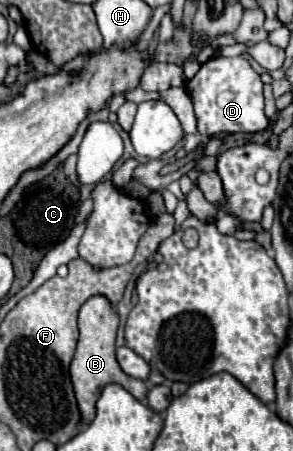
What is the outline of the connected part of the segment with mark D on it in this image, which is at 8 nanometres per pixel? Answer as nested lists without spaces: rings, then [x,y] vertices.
[[[212,57],[200,67],[196,77],[186,83],[186,89],[192,97],[198,131],[202,135],[218,137],[230,133],[258,133],[268,127],[260,75],[244,57]]]

